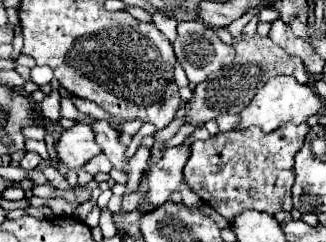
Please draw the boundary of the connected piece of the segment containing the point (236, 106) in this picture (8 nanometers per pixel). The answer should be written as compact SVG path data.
M241 34L237 38L233 38L235 42L235 50L237 50L237 58L233 60L233 64L223 66L219 72L211 74L213 78L207 78L205 82L197 84L193 98L187 104L187 124L197 124L197 122L207 122L211 118L217 118L221 114L231 112L241 112L251 98L255 96L255 92L259 88L263 88L263 84L267 84L269 78L273 76L299 76L299 62L301 62L301 80L299 82L307 82L307 70L303 68L303 60L299 56L291 56L287 54L281 46L277 46L269 36L247 36Z

